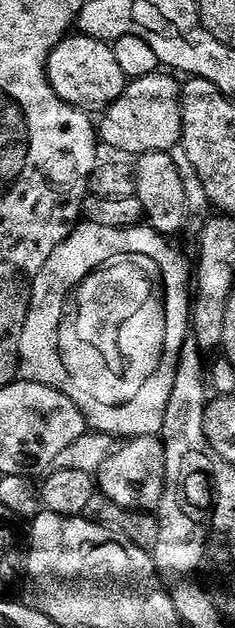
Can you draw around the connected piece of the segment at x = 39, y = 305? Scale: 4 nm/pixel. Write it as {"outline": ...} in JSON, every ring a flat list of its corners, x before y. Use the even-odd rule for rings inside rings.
{"outline":[[84,220,83,222,77,222,77,224,70,230,70,234,66,238,62,238,62,242,58,242,58,246,54,246,54,250,50,250,50,255,46,257,46,262,42,262,42,270,38,270,38,274,32,280,32,285,36,287,36,296,30,294,30,302,28,303,28,309,26,310,26,322,22,326,22,334,20,335,20,362,18,365,19,375,23,377,23,379,33,380,34,382,42,382,46,386,54,386,58,390,62,390,62,394,66,394,70,398,70,402,74,402,78,407,80,407,89,429,95,430,97,432,108,432,113,438,127,438,130,436,156,436,160,431,160,427,162,426,162,414,166,414,166,398,170,398,170,386,174,386,174,366,178,362,180,347,182,346,185,335,190,328,190,292,189,289,188,291,184,289,184,279,186,279,187,276,189,279,190,268,189,265,188,268,186,265,184,265,184,260,182,257,180,257,179,250,176,248,171,248,171,246,168,244,171,244,169,237,164,236,158,230,154,230,151,223,148,222,141,222,139,224,135,224,134,226,130,226,129,228,115,228,114,226,98,226,98,222,90,222,89,220],[125,250,140,251,142,253,147,253,148,255,153,255,157,263,160,264,160,269,164,272,167,291,166,322,164,323,162,329,162,343,159,345,159,347,161,346,160,361,157,362,156,369,154,369,153,372,150,373,149,376,146,377,145,380,142,381,141,384,133,390,132,397,130,397,129,400,124,400,121,402,121,404,107,404,108,400,104,399,104,397,107,397,109,394,115,393,117,391,118,384,108,384,108,386,106,386,106,390,104,389,104,386,102,386,102,398,99,400,94,400,94,394,89,394,87,390,78,391,77,385,75,383,72,383,73,385,69,384,69,382,72,382,71,377,66,372,58,370,58,362,56,361,55,355,55,342,58,342,58,348,100,348,100,350,102,350,104,346,102,346,102,342,100,342,100,338,98,338,98,336,102,336,102,334,96,334,96,336,94,336,94,340,92,340,92,338,84,338,84,336,80,334,80,328,76,328,76,330,78,330,78,334,74,332,74,336,70,336,70,334,60,334,60,332,56,334,56,320,59,320,61,313,61,303,65,301,66,294,69,293,70,290,73,290,73,284,78,284,78,282,80,282,80,278,82,278,82,276,84,276,84,274,86,274,88,270,98,270,98,268,106,268,106,266,108,266,108,262,110,262,110,260,114,260,114,256,124,256]]}

